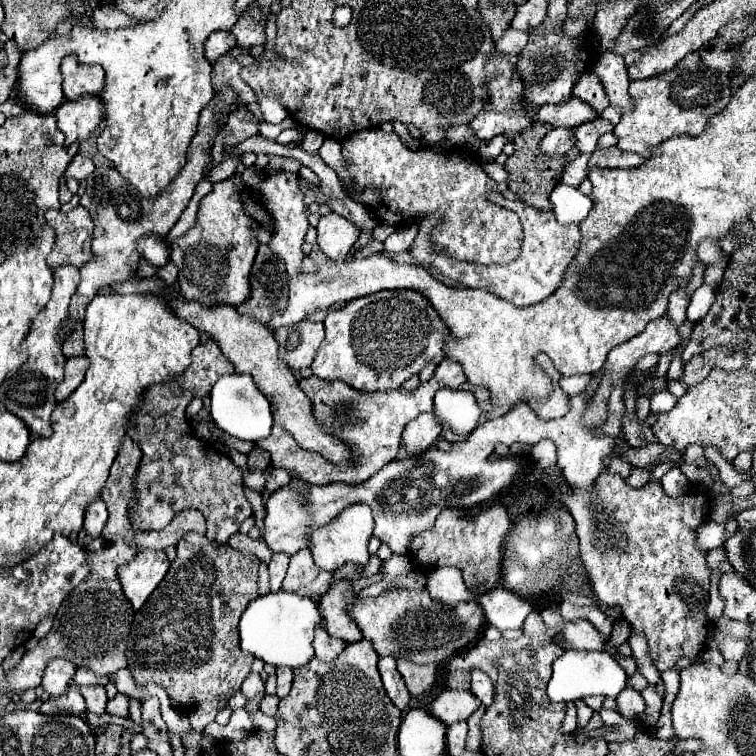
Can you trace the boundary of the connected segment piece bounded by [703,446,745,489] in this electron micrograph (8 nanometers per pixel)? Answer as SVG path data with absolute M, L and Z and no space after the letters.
M704 446L703 451L705 457L719 470L720 478L727 487L732 489L745 480L745 477L735 470L733 465L728 463L718 450L713 447Z

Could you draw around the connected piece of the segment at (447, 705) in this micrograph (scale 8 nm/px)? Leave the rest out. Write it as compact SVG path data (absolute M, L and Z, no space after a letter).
M448 688L436 696L436 700L430 704L430 712L434 718L450 726L454 722L466 720L478 706L480 700L472 692Z

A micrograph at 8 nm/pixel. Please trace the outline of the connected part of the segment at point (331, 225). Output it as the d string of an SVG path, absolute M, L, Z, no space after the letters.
M334 212L328 216L322 216L316 230L318 230L320 250L332 260L344 260L360 236L360 230L356 228L356 224L348 222L346 218Z

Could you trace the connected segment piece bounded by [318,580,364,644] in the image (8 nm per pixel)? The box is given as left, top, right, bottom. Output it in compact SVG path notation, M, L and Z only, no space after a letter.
M342 580L342 582L332 584L330 590L320 598L320 604L318 604L326 630L336 638L346 640L346 644L354 644L364 638L360 628L346 614L346 608L348 604L352 604L352 600L354 600L352 584Z

